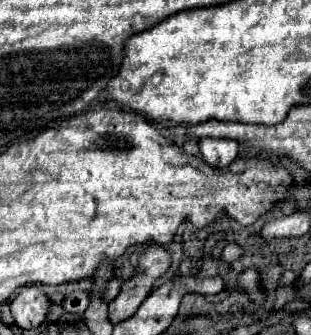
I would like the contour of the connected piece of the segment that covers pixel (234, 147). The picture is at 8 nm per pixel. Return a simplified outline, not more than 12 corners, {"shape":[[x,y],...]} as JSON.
{"shape":[[199,139],[201,157],[217,167],[235,161],[235,139]]}

